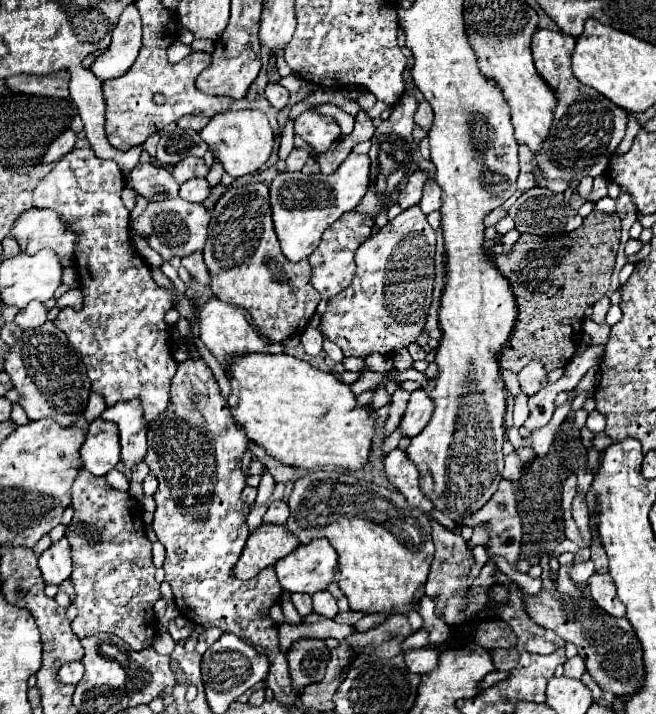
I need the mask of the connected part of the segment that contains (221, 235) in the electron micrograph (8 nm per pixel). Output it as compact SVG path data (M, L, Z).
M232 183L228 191L222 195L222 199L216 203L216 207L212 209L212 223L208 227L208 243L204 247L204 261L210 273L212 293L224 303L242 305L266 337L284 341L304 331L304 327L308 325L322 297L310 283L312 279L310 263L306 259L292 263L282 255L278 237L274 233L272 209L268 199L270 195L264 183L246 183L246 185Z

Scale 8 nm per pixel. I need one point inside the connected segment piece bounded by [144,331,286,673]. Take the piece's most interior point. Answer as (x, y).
(194, 449)

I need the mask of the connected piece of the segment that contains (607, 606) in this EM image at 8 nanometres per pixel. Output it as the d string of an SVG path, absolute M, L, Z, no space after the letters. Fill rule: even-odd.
M594 573L588 579L588 587L592 593L592 599L610 615L614 617L624 617L624 605L616 597L616 587L610 577L610 573Z

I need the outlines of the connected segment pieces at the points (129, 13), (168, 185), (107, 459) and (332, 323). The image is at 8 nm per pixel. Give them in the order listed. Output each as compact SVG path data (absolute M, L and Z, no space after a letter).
M128 5L112 31L110 47L94 59L90 69L100 81L122 77L136 61L140 47L142 47L142 21L136 7Z
M138 163L128 175L128 185L148 201L176 197L180 187L168 169L154 163Z
M102 417L94 419L88 429L86 443L80 449L84 469L92 475L106 475L120 461L120 441L116 435L116 425L104 421Z
M420 205L402 211L396 219L388 221L378 233L370 235L356 249L356 273L344 291L328 301L328 309L322 315L320 331L326 339L336 343L346 357L366 357L374 351L382 355L394 355L400 347L408 347L424 331L424 323L430 309L430 297L434 287L434 247L436 231L428 225Z

